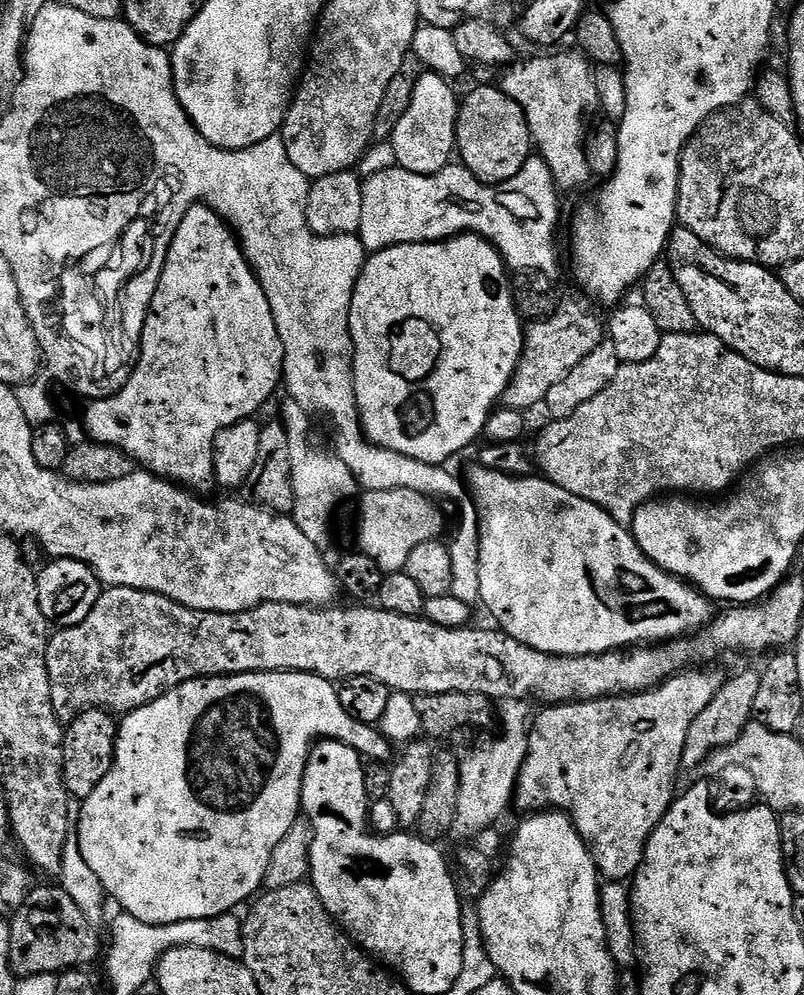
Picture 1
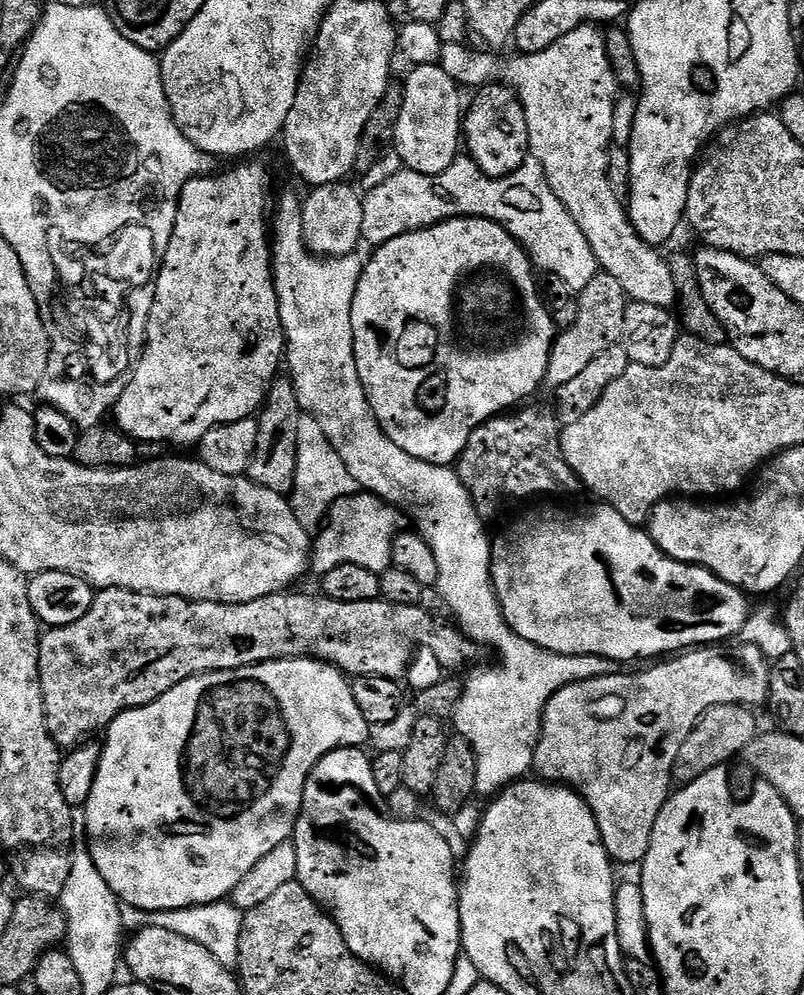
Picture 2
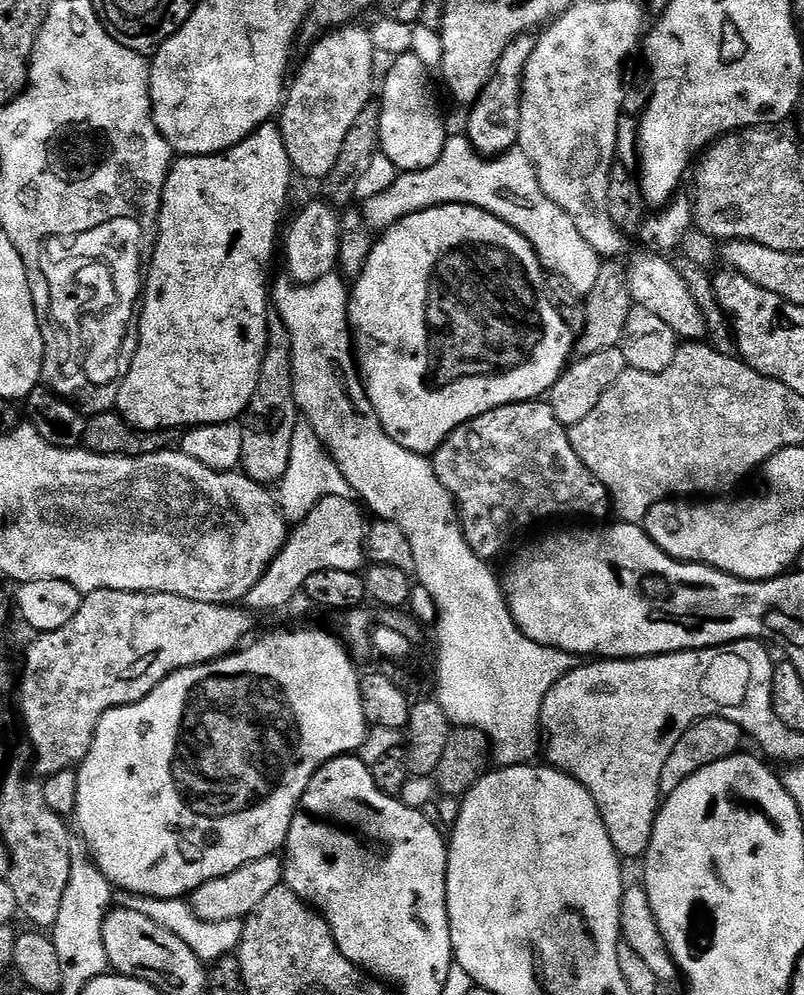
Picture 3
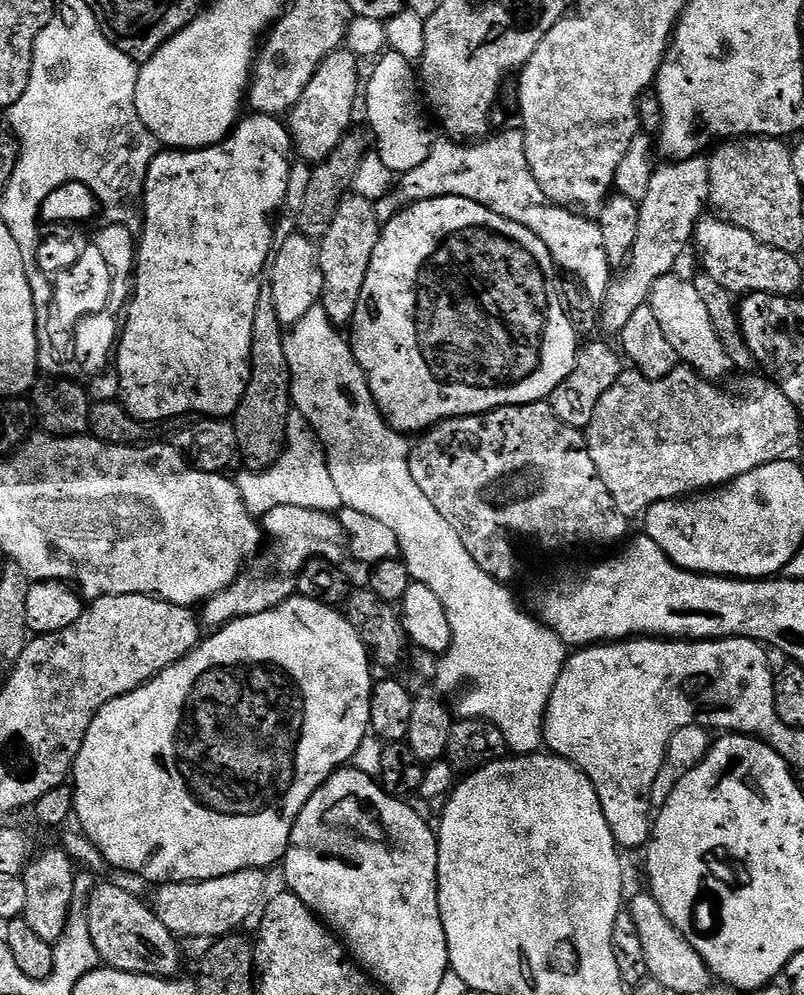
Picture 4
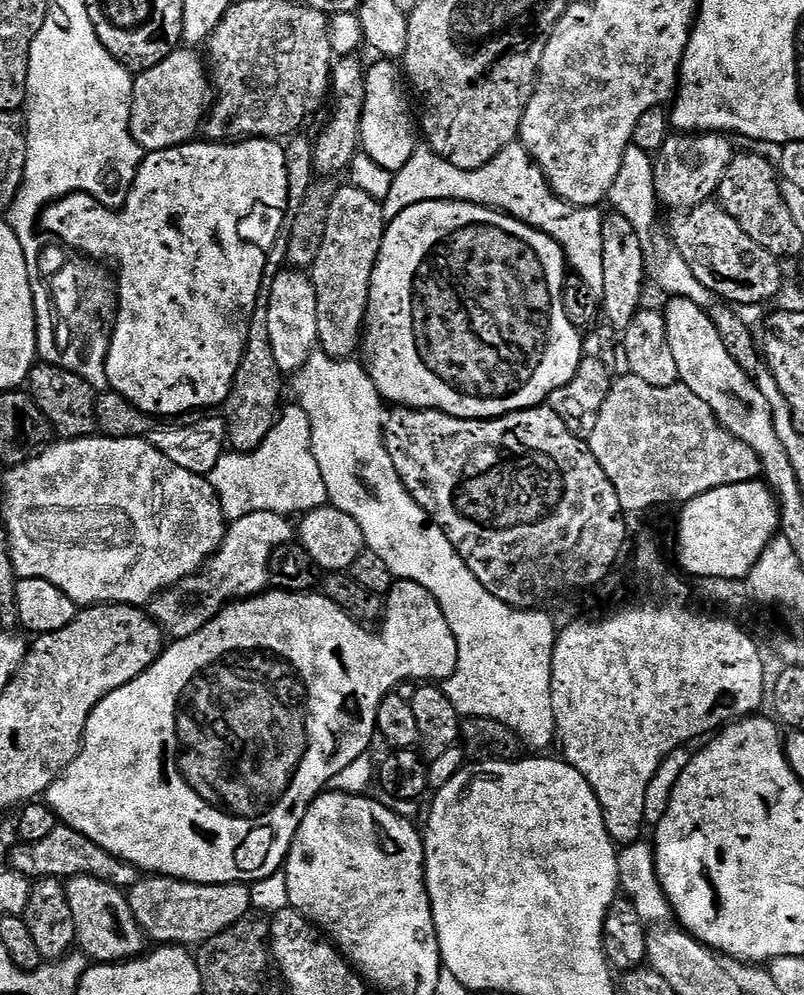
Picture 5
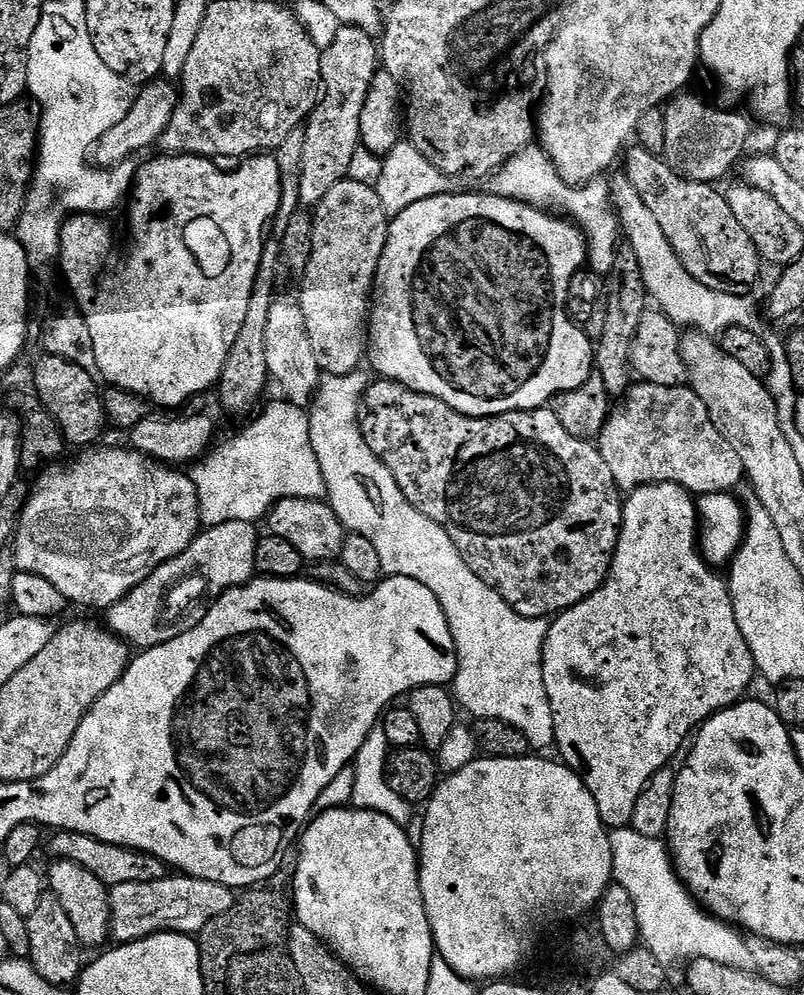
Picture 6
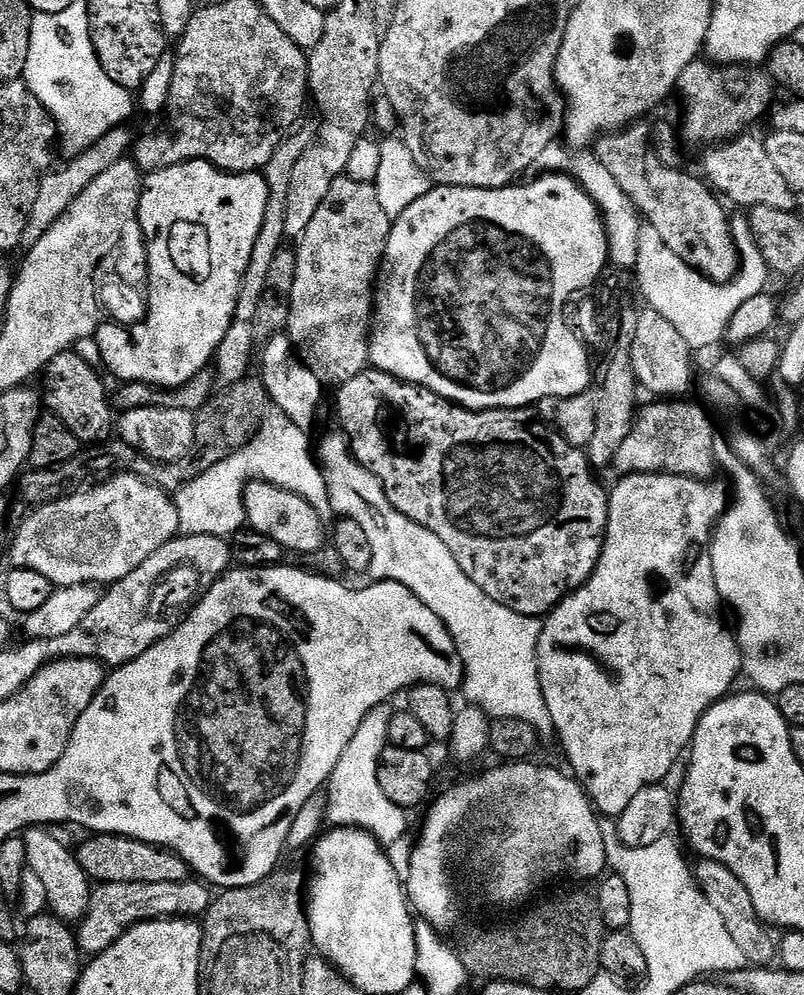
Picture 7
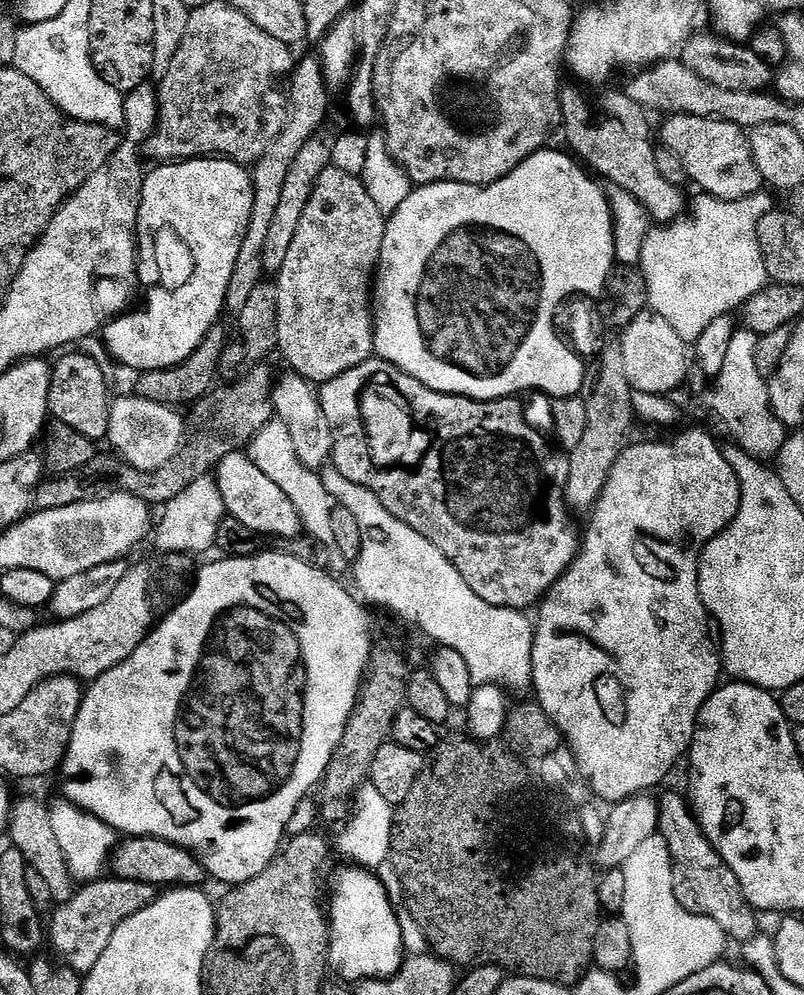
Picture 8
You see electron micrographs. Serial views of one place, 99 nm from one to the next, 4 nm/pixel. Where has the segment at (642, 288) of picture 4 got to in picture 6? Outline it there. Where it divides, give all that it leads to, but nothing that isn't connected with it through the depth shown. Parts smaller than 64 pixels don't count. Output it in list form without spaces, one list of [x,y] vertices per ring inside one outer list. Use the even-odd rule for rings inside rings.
[[[679,93],[665,107],[665,150],[662,158],[676,171],[688,169],[687,179],[699,184],[716,184],[743,159],[750,138],[751,119],[746,114],[745,117],[732,110],[716,108],[690,93]]]

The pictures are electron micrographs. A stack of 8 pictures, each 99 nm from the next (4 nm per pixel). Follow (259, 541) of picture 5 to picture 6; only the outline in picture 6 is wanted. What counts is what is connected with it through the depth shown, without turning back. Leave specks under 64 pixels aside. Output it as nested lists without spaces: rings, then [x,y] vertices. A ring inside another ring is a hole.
[[[237,520],[205,527],[193,538],[188,549],[152,569],[135,590],[107,609],[107,627],[112,635],[120,637],[133,649],[147,650],[196,631],[210,614],[213,600],[253,579],[258,539],[256,528],[255,523]]]

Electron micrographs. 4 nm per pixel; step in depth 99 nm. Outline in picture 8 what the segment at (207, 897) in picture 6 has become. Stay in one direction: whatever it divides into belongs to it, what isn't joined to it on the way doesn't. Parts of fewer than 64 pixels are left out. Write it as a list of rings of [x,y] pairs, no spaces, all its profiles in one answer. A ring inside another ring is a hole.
[[[99,878],[77,887],[67,902],[55,907],[56,912],[52,922],[49,921],[48,940],[50,946],[52,944],[55,952],[60,956],[61,960],[59,961],[77,974],[87,974],[90,970],[94,970],[94,966],[98,966],[98,958],[102,958],[102,950],[106,950],[110,938],[114,938],[114,930],[118,930],[118,926],[122,926],[122,922],[126,922],[126,918],[138,914],[138,910],[142,910],[158,895],[155,887],[140,881],[109,879]]]

